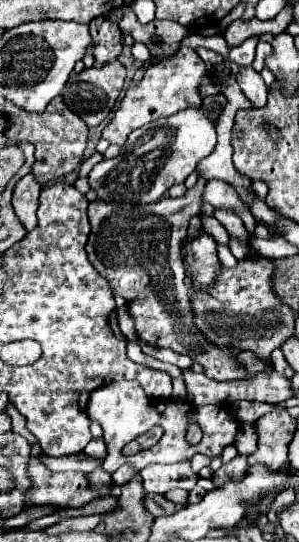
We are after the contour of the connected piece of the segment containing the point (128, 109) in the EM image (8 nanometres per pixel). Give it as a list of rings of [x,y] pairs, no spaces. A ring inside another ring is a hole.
[[[181,47],[177,51],[177,55],[167,59],[167,63],[159,61],[157,65],[149,67],[145,71],[145,77],[137,85],[131,85],[125,91],[125,97],[121,99],[119,109],[115,111],[113,119],[103,129],[103,139],[107,139],[113,145],[123,145],[131,131],[139,129],[141,125],[145,125],[153,119],[175,115],[187,107],[191,107],[191,109],[201,107],[199,87],[201,87],[201,79],[205,79],[205,77],[207,77],[205,61],[191,47]]]

